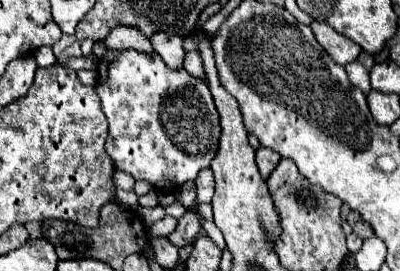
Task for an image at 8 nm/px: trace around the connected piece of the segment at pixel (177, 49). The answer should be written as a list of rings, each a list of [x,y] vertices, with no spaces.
[[[157,31],[151,35],[151,45],[169,67],[175,69],[175,67],[183,65],[183,57],[185,57],[183,37],[177,37],[175,33]]]

